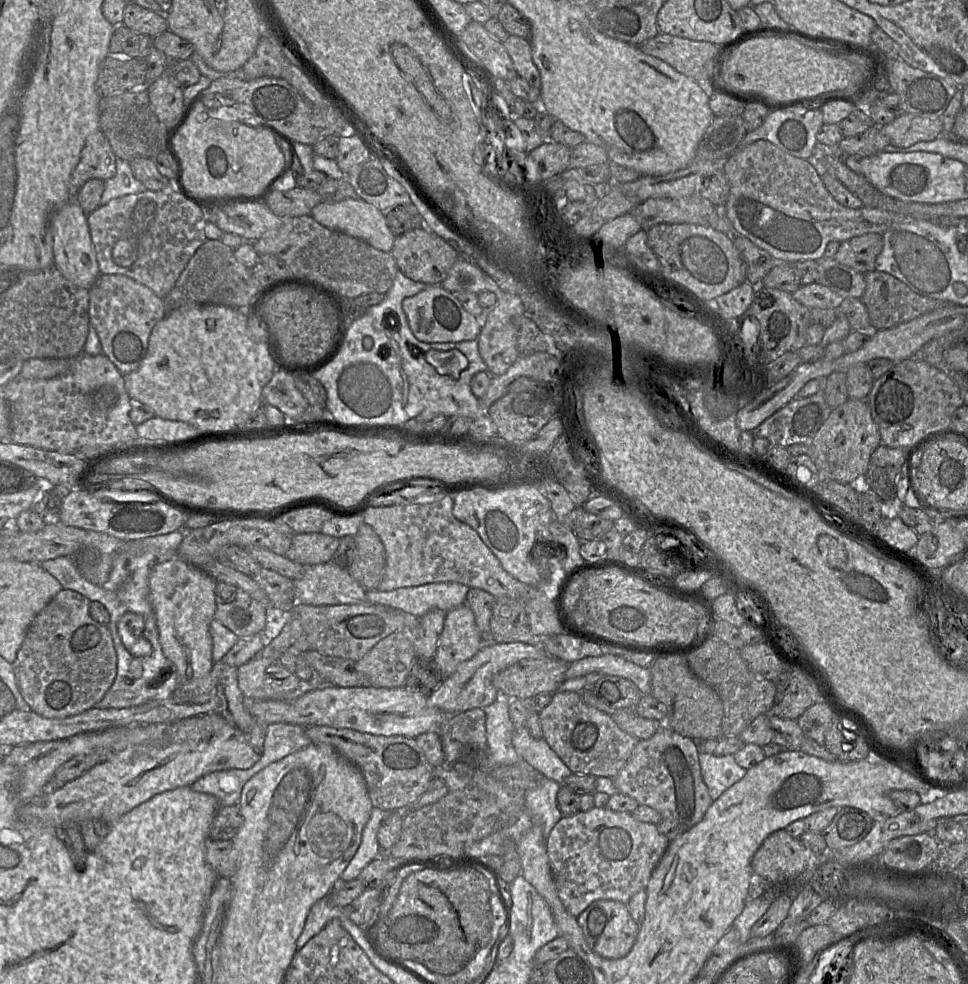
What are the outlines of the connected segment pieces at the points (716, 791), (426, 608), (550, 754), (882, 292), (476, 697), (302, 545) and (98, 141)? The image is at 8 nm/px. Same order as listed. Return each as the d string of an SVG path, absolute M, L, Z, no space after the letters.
M699 753L698 758L703 781L713 801L740 781L747 772L736 763L733 755L716 756Z
M437 582L391 591L366 591L368 600L402 610L416 617L439 609L448 612L465 603L469 587L455 582Z
M515 725L512 744L519 757L547 779L563 784L572 774L548 743L533 738L524 726Z
M876 269L865 273L865 280L866 288L861 300L867 308L871 325L876 330L895 327L932 312L943 304L952 303L921 296L896 277Z
M485 642L472 658L461 663L452 675L441 680L438 687L429 695L428 701L446 715L454 715L473 708L484 708L497 698L497 689L493 685L493 678L497 673L522 659L541 659L546 656L551 655L540 646L520 642Z
M295 533L285 557L301 565L324 564L333 560L339 539L318 533Z
M101 129L90 134L82 149L79 163L73 170L69 188L72 196L86 181L93 178L108 180L116 175L116 155Z

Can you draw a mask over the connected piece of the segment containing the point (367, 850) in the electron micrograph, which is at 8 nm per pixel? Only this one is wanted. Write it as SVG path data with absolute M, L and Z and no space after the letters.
M375 807L372 809L362 832L361 843L349 865L342 873L341 880L349 882L357 879L363 868L379 856L380 846L377 841L377 833L382 821L390 812Z

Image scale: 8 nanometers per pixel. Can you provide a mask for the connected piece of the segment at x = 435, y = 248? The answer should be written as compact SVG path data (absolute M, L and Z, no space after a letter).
M422 228L395 236L391 254L406 277L427 285L441 285L458 259L458 253L445 240Z

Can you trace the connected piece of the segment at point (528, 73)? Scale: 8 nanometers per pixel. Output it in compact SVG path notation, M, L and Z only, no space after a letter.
M510 35L503 44L513 61L518 75L525 79L533 88L540 91L540 72L532 59L529 40Z

